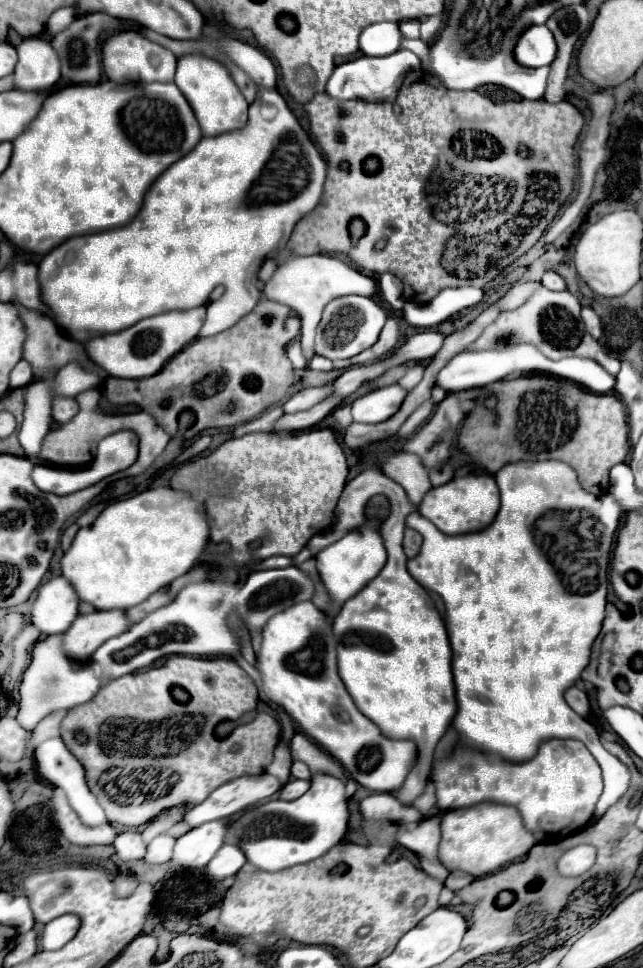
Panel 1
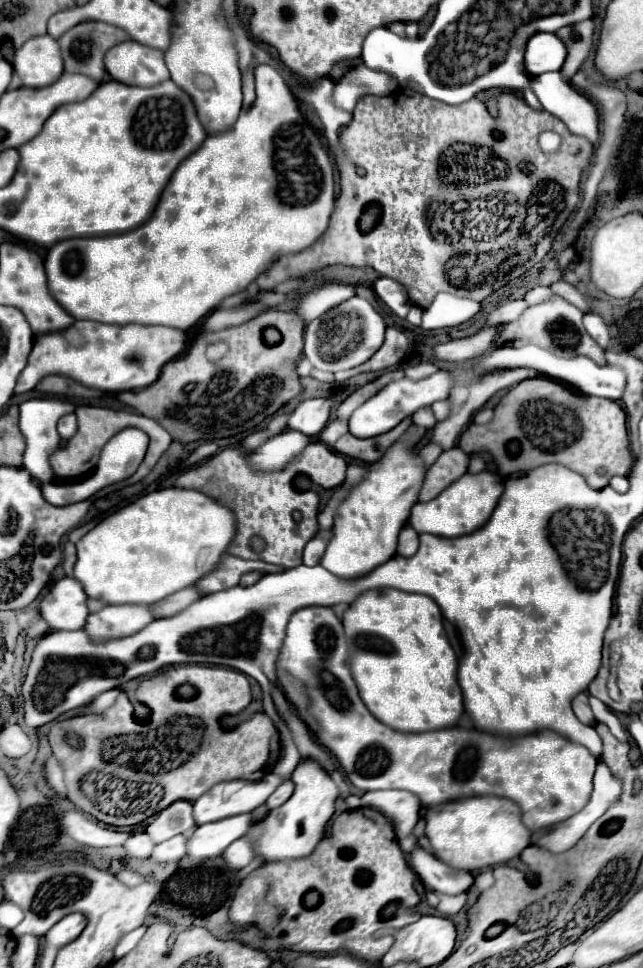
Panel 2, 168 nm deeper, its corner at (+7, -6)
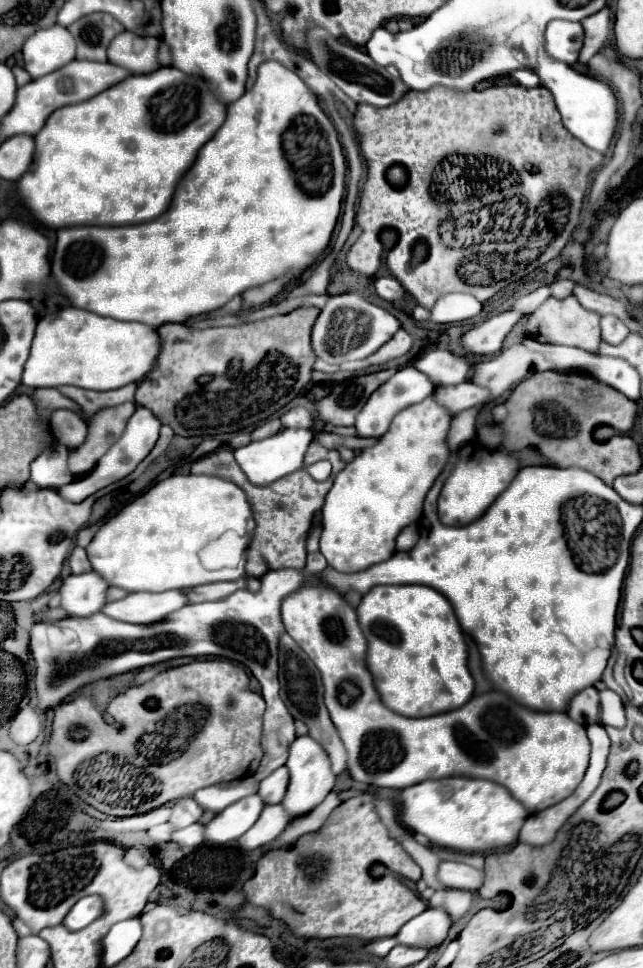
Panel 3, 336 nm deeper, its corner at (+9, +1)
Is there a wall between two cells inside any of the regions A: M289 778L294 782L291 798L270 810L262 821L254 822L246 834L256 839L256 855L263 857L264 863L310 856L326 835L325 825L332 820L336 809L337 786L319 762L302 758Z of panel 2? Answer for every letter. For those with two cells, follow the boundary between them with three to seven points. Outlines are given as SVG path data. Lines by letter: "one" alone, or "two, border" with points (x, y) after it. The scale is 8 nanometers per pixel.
A: one

